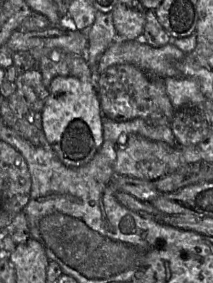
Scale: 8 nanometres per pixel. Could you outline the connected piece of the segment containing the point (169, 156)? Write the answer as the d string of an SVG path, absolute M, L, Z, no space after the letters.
M130 134L124 145L116 145L113 170L116 175L153 181L175 172L183 165L178 145L170 146Z

